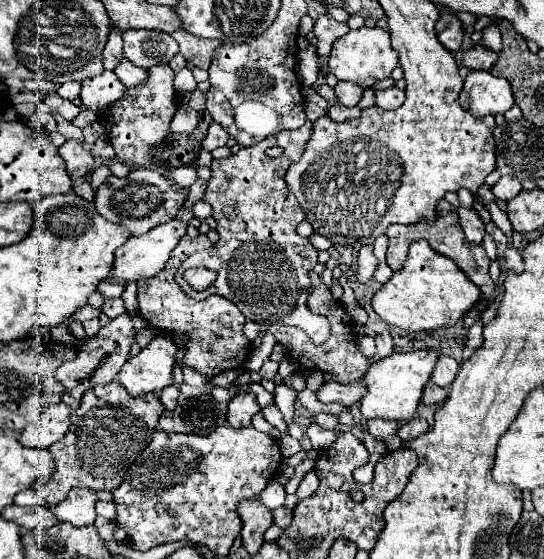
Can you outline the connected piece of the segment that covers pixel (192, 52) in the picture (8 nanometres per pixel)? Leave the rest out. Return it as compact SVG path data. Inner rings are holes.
M176 29L172 33L172 37L178 41L180 53L188 61L188 65L200 67L200 69L208 69L210 67L214 49L222 45L220 39L200 39L200 37L194 37L194 35L190 35L190 33L182 31L182 29Z

